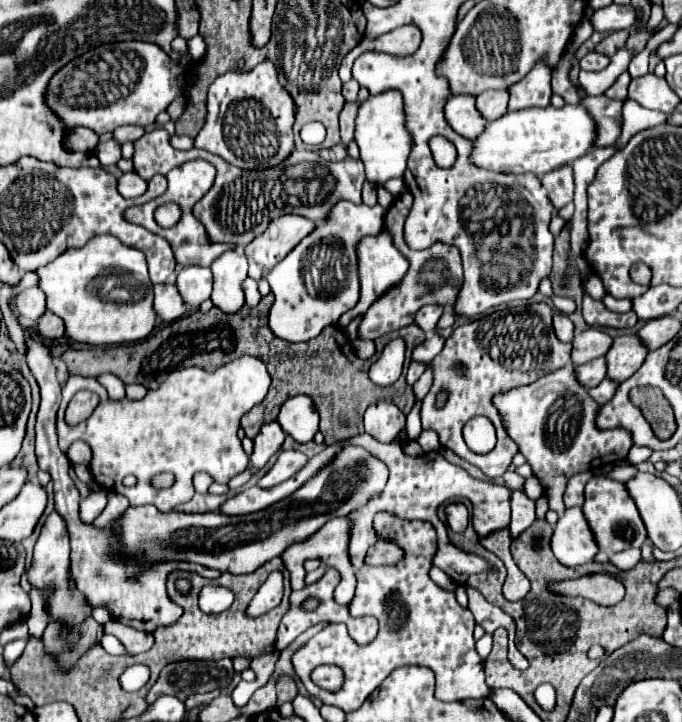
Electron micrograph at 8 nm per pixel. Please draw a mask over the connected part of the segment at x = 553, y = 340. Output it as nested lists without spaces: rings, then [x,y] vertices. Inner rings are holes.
[[[531,303],[523,307],[495,311],[477,321],[457,327],[453,335],[445,341],[443,351],[431,361],[433,385],[421,405],[423,429],[433,429],[435,433],[439,433],[439,441],[443,447],[453,449],[459,457],[477,465],[489,479],[501,477],[511,465],[513,457],[519,453],[515,441],[507,433],[503,433],[501,417],[491,399],[497,393],[505,393],[517,385],[529,385],[571,361],[571,343],[561,343],[557,339],[557,335],[553,333],[551,317],[553,311],[547,303]],[[457,363],[465,367],[463,375],[457,375],[451,369],[457,367]],[[441,389],[449,389],[449,401],[443,409],[435,409],[435,395]],[[477,415],[489,417],[497,429],[497,447],[487,455],[477,455],[469,451],[461,435],[463,425]]]

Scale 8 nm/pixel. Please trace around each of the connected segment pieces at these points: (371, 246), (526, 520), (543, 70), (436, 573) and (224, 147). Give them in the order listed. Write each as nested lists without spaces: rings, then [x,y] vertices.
[[[383,231],[381,235],[377,237],[365,237],[361,243],[359,243],[359,279],[361,279],[361,299],[359,303],[347,311],[345,315],[341,315],[339,319],[339,325],[345,329],[355,317],[363,315],[371,305],[373,301],[377,301],[377,297],[385,295],[385,291],[393,289],[393,285],[399,285],[405,277],[405,271],[409,269],[409,261],[403,257],[403,253],[397,251],[397,247],[393,245],[393,237]]]
[[[523,491],[511,493],[511,537],[517,539],[535,521],[535,501],[531,501]]]
[[[537,63],[533,71],[515,83],[511,89],[509,111],[521,111],[529,107],[549,107],[551,99],[551,71],[547,65]]]
[[[433,567],[429,575],[431,575],[431,579],[433,579],[435,583],[439,583],[443,589],[455,591],[455,583],[453,583],[453,581],[451,581],[451,579],[449,579],[449,577],[447,577],[447,575],[445,575],[445,573],[439,569],[439,567]]]
[[[263,61],[253,71],[229,71],[213,81],[207,119],[195,147],[221,155],[243,169],[265,169],[285,161],[293,149],[293,99],[277,81],[277,67]]]

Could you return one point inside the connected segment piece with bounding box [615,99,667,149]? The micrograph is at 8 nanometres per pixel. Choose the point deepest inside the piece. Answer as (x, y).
(635, 118)

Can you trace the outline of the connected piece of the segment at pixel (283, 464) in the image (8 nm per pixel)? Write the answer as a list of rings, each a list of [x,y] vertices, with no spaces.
[[[281,451],[275,465],[259,479],[259,487],[269,489],[275,487],[287,479],[291,479],[295,473],[299,473],[307,463],[307,455],[301,451]]]

